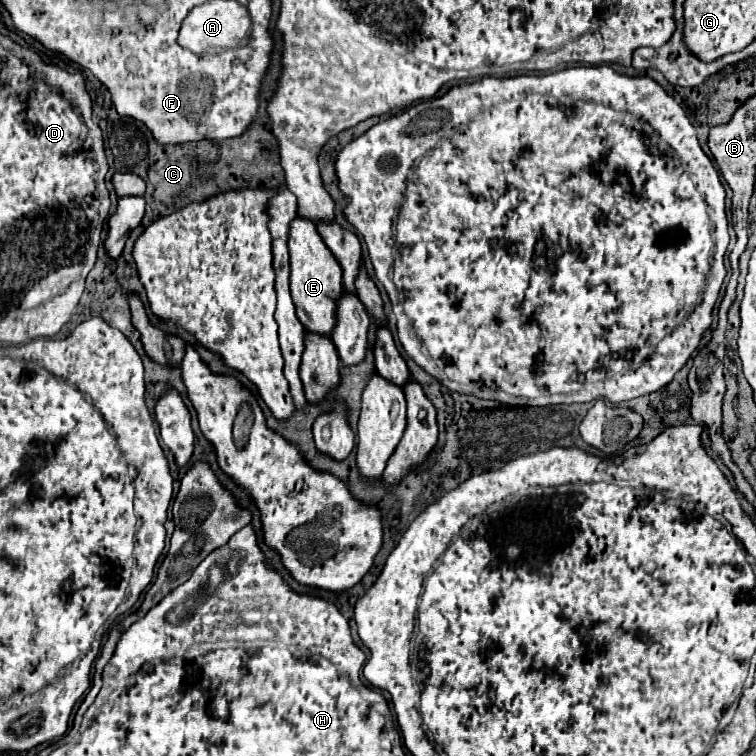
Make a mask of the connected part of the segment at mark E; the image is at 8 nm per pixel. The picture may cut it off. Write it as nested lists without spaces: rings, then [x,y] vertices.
[[[296,218],[290,224],[290,288],[296,306],[296,316],[304,324],[306,332],[330,336],[336,326],[336,304],[344,294],[342,286],[342,268],[338,268],[332,252],[322,244],[320,234],[306,220]]]

